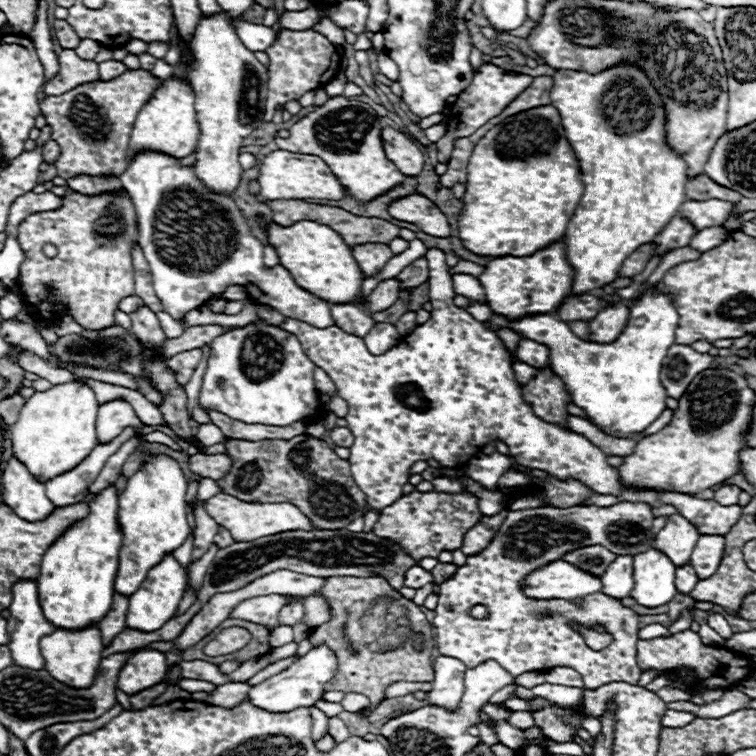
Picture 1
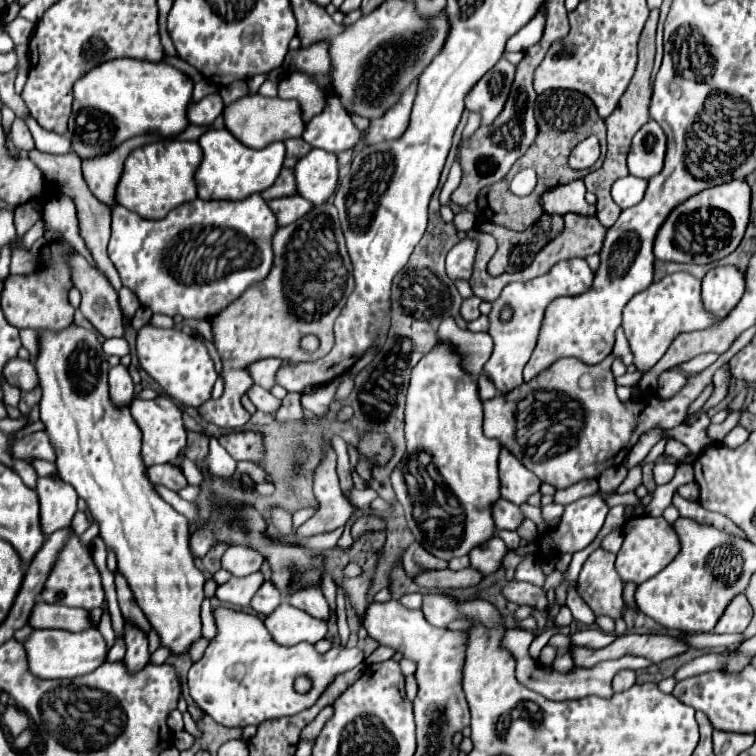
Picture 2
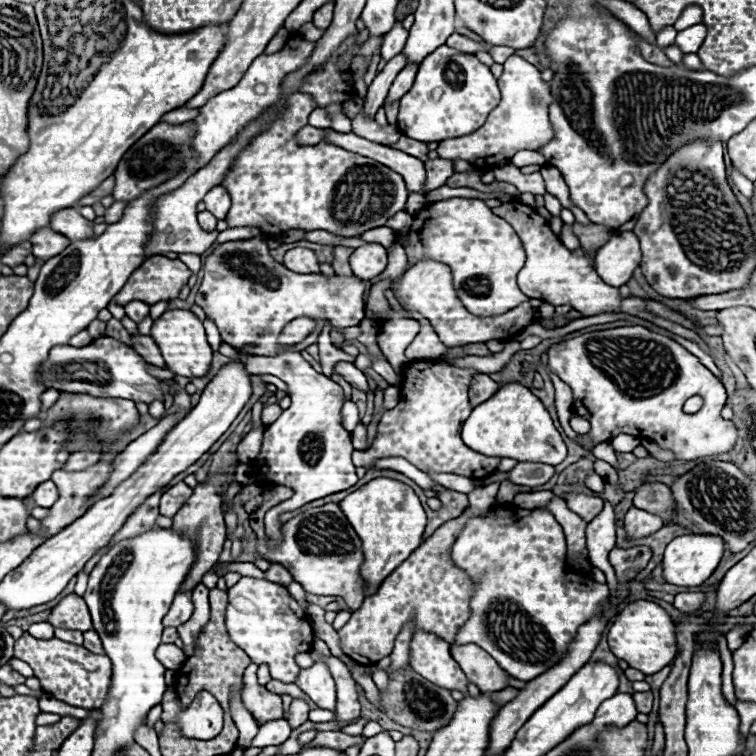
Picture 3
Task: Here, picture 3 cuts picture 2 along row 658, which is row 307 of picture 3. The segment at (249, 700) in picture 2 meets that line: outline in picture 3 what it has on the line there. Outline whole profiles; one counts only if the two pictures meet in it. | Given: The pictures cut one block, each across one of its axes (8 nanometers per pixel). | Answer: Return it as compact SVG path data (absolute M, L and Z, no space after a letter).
M262 238L234 240L214 246L214 252L206 258L196 306L206 312L206 318L214 320L222 342L236 350L254 344L250 348L252 354L274 356L278 334L296 316L312 316L318 322L328 320L332 328L356 326L364 318L364 280L354 276L328 278L324 274L296 274L274 262L268 250Z

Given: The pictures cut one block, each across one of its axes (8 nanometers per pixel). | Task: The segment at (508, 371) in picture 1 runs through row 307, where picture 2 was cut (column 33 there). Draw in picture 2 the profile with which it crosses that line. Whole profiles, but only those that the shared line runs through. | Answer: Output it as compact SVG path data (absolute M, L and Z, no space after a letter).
M32 432L30 436L16 442L14 448L12 448L12 456L22 458L26 462L30 462L32 458L42 458L42 460L48 460L48 462L56 460L56 452L48 442L46 432Z

